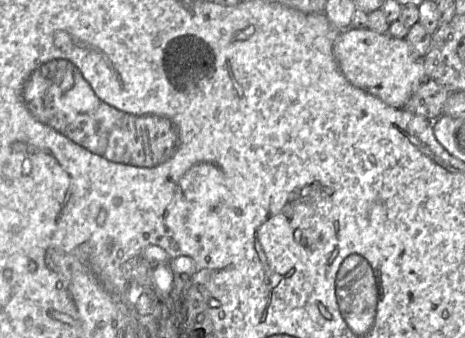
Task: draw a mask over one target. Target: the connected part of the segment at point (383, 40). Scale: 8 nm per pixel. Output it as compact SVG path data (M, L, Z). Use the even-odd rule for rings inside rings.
M350 27L339 32L334 42L333 52L341 73L350 84L395 108L403 108L413 92L426 80L423 57L415 53L405 38L397 39L367 28L355 29Z

